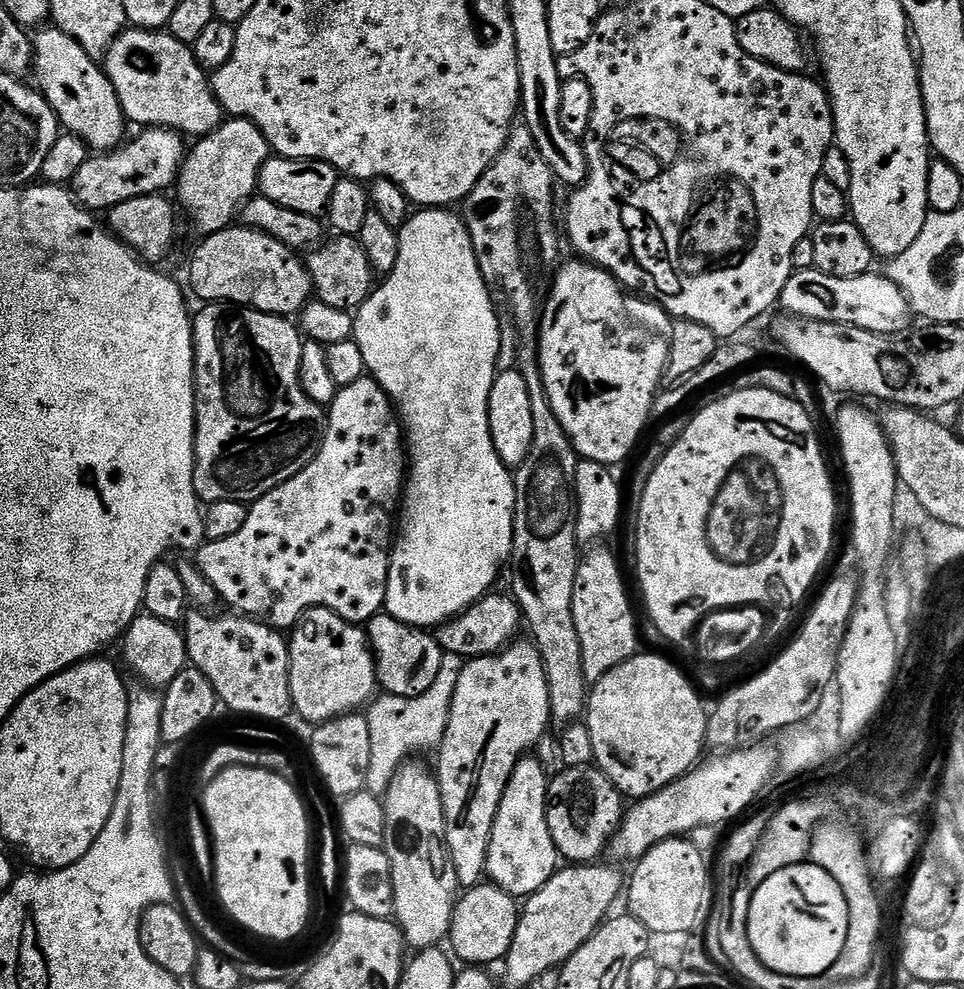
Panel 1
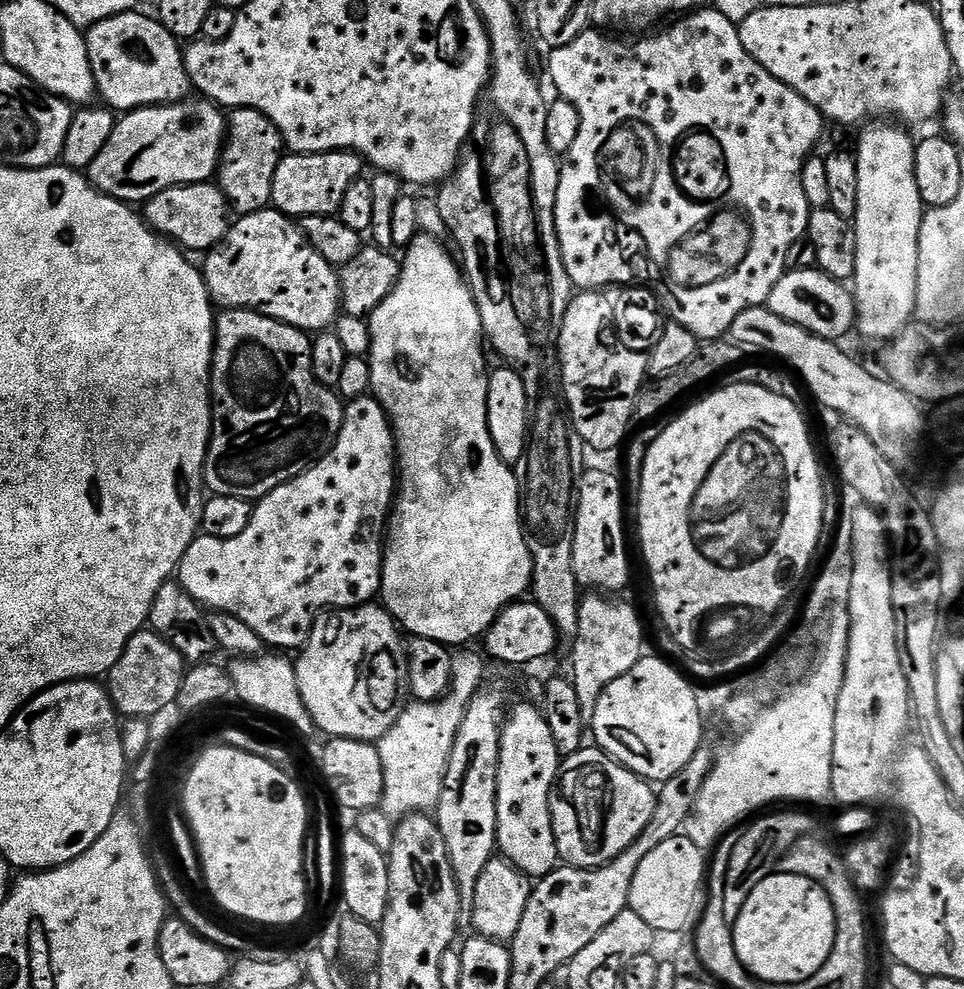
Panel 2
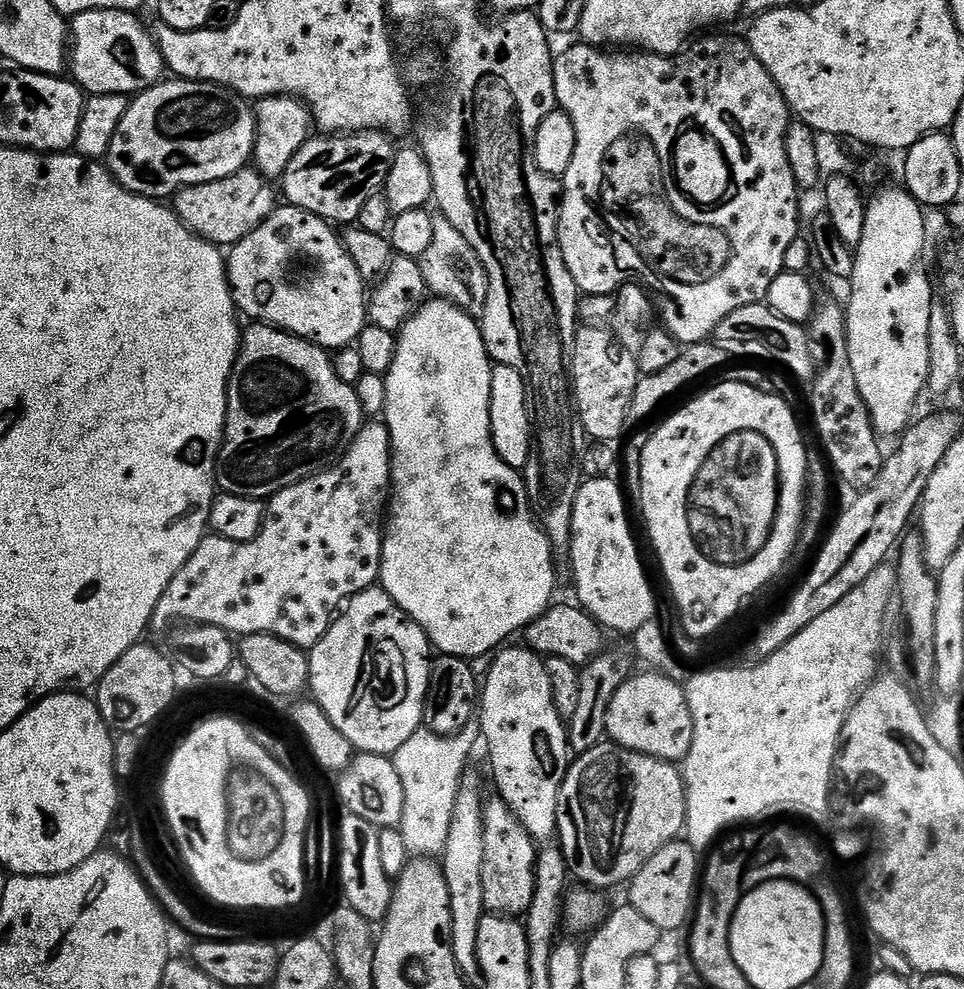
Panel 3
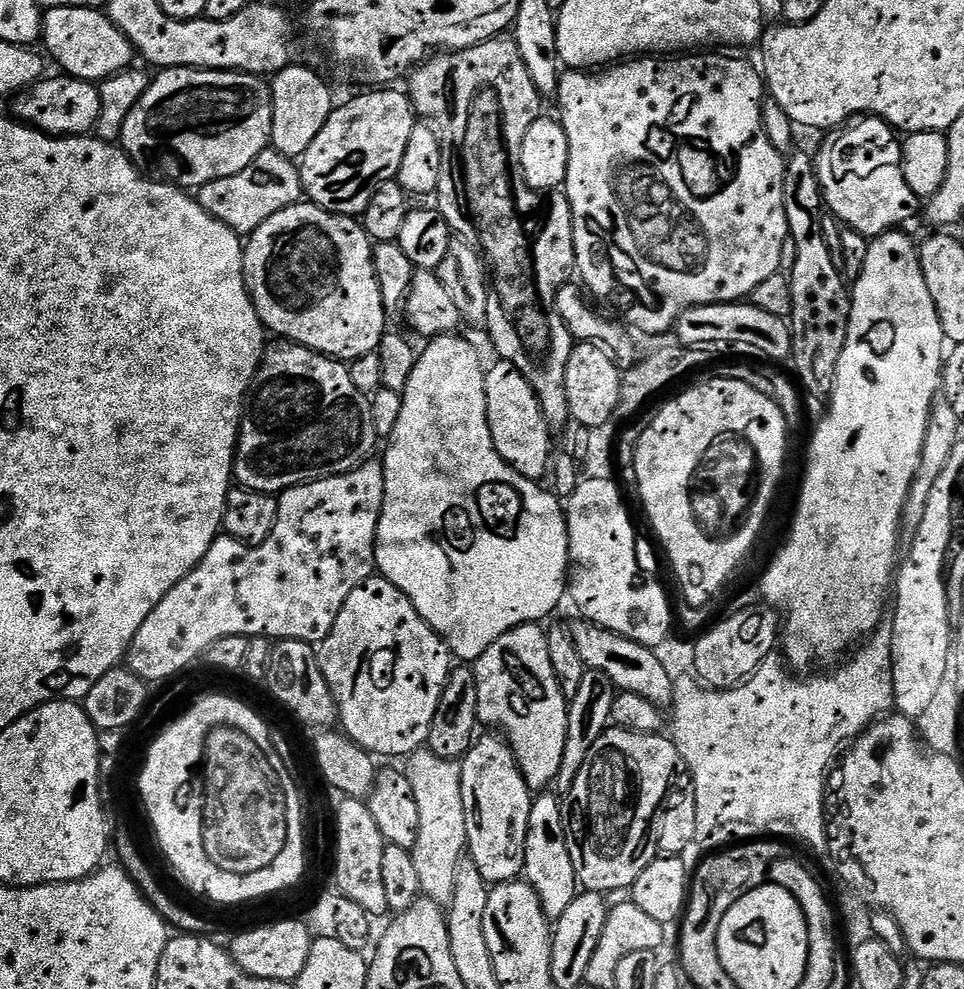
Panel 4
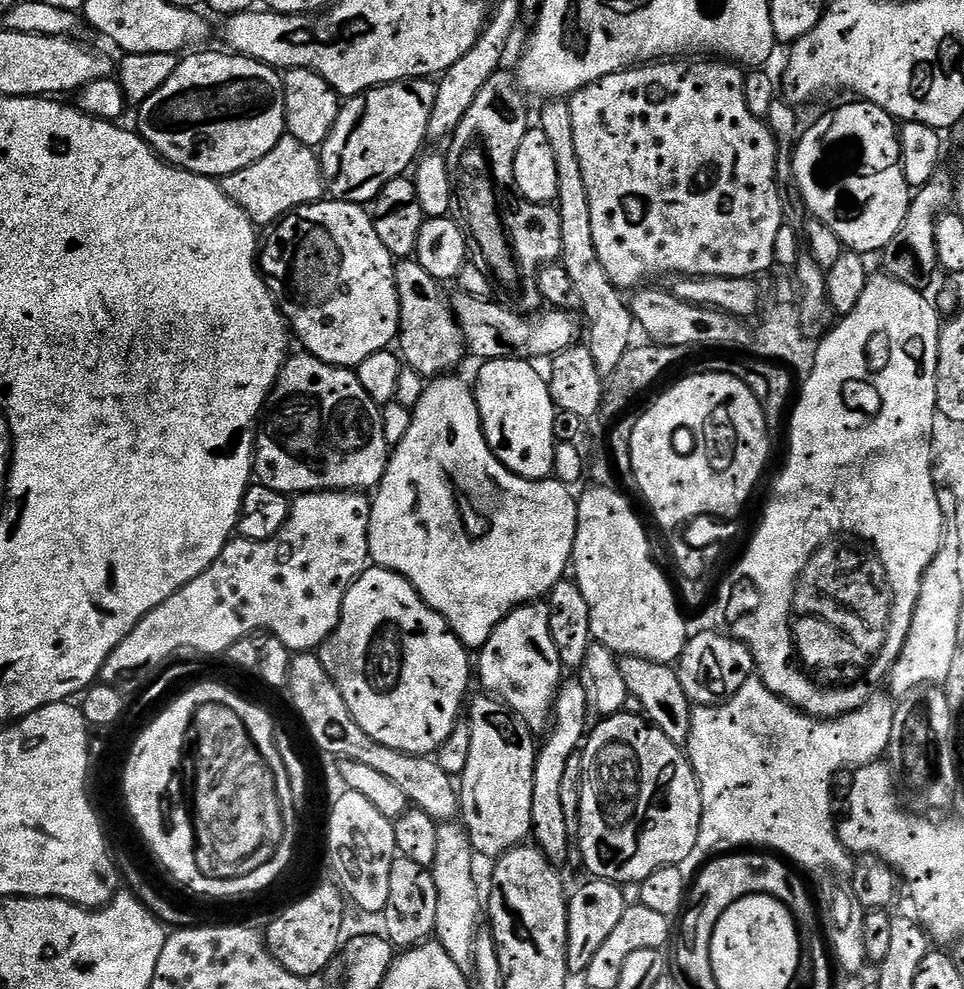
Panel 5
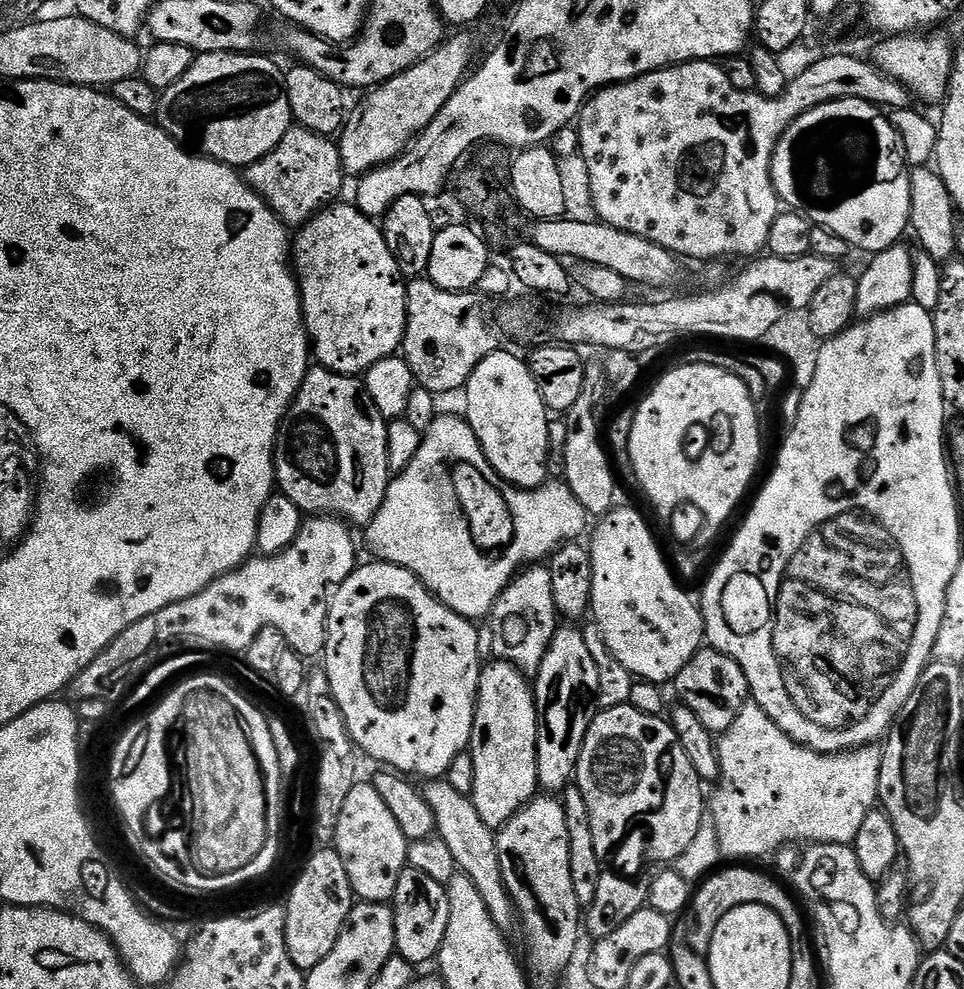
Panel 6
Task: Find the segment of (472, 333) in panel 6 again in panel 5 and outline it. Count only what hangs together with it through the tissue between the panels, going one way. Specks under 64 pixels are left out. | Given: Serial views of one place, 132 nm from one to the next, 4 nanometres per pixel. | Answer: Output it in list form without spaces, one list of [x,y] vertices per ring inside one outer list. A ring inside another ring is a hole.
[[[404,258],[396,264],[396,290],[400,307],[398,352],[403,363],[419,376],[439,378],[455,373],[466,357],[464,335],[456,324],[451,303],[440,293],[441,285],[415,258]]]

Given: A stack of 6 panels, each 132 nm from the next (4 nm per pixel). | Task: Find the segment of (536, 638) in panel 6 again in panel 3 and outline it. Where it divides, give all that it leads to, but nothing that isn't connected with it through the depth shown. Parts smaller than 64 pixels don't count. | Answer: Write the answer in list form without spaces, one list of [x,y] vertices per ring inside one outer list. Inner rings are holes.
[[[527,646],[508,647],[491,657],[488,677],[483,677],[478,692],[480,731],[483,743],[488,743],[495,791],[533,840],[548,842],[557,835],[558,794],[570,763],[568,729],[554,706],[544,657]]]

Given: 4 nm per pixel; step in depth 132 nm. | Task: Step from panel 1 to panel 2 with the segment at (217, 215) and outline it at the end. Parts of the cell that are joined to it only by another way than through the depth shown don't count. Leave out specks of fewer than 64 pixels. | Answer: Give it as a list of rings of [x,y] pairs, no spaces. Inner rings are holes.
[[[253,108],[231,109],[226,120],[224,151],[220,153],[218,183],[237,217],[261,212],[271,205],[274,170],[278,170],[285,152],[282,134],[266,114]]]

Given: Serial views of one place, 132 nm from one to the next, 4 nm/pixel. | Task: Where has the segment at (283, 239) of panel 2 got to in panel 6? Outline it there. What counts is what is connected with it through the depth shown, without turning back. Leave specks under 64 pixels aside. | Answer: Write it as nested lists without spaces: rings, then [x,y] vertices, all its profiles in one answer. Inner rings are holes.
[[[333,203],[331,206],[317,212],[307,224],[297,231],[300,232],[297,236],[295,233],[290,244],[290,260],[294,265],[294,275],[300,286],[300,305],[304,311],[304,325],[308,327],[308,338],[311,347],[314,349],[315,359],[316,356],[320,359],[317,360],[319,367],[328,368],[340,376],[359,377],[367,372],[370,366],[374,366],[374,362],[382,362],[382,358],[395,356],[401,351],[404,342],[404,331],[408,325],[408,315],[406,314],[408,285],[406,278],[398,270],[398,262],[394,262],[394,254],[390,254],[390,246],[386,246],[386,238],[381,225],[373,217],[366,215],[351,203],[348,203],[349,205],[340,203]]]

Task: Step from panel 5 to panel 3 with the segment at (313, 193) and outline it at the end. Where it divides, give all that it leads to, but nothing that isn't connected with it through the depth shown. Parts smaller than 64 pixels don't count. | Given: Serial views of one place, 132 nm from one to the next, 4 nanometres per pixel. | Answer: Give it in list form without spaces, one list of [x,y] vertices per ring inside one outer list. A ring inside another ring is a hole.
[[[246,166],[238,174],[230,174],[230,178],[180,189],[174,197],[174,211],[195,236],[217,246],[231,246],[246,238],[246,234],[276,211],[278,192],[272,189],[272,184],[273,181],[257,172],[255,167]]]

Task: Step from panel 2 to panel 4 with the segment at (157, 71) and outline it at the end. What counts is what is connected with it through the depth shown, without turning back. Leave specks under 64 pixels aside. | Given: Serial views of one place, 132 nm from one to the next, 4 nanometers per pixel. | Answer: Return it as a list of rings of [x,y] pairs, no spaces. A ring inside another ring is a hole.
[[[49,8],[42,16],[43,51],[56,59],[61,73],[75,80],[99,82],[124,71],[134,60],[132,43],[100,8]]]

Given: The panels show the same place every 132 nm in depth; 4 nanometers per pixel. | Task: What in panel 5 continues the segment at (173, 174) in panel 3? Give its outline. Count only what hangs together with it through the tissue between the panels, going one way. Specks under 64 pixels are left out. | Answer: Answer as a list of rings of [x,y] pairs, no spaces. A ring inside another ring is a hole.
[[[204,51],[185,55],[174,74],[138,106],[138,131],[156,155],[175,168],[223,178],[270,154],[285,136],[284,82],[277,69],[261,60]]]

